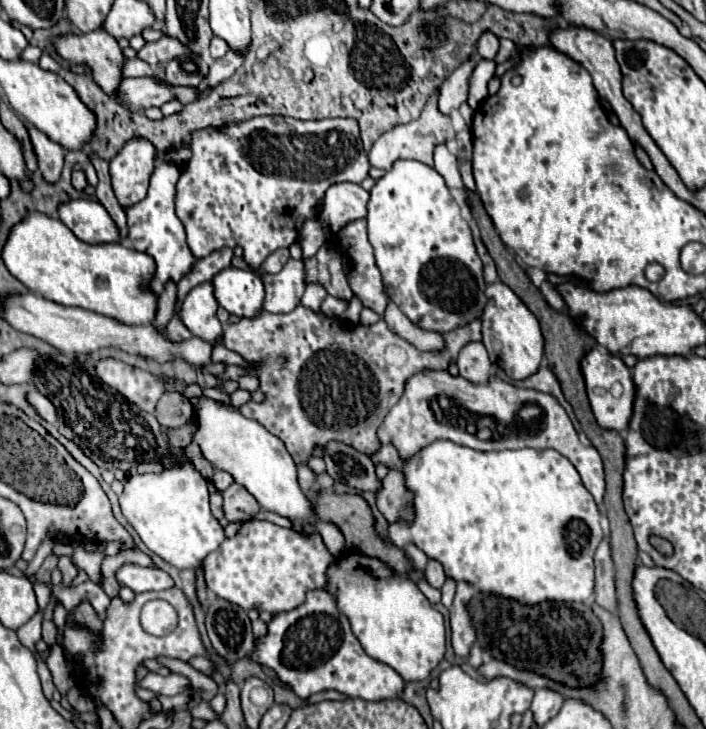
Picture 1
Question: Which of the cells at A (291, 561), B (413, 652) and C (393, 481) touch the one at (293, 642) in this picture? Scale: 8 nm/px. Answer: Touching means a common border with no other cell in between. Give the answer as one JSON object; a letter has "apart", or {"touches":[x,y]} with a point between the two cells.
{"A":{"touches":[300,603]},"B":{"touches":[359,640]},"C":"apart"}

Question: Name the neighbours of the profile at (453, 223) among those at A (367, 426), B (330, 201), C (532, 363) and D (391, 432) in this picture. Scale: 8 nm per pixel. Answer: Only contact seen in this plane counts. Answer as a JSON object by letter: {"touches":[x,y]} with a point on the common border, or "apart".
{"A":{"touches":[462,325]},"B":{"touches":[367,203]},"C":{"touches":[485,302]},"D":"apart"}

